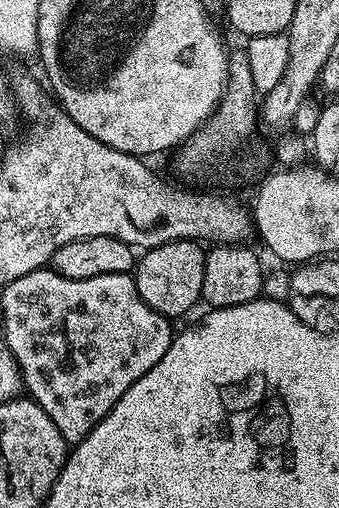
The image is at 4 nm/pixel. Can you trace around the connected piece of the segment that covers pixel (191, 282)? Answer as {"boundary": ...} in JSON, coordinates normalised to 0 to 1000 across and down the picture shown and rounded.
{"boundary":[[[504,469],[496,478],[425,492],[392,528],[392,547],[416,593],[463,618],[490,620],[507,632],[525,630],[525,620],[546,618],[575,594],[590,594],[608,512],[602,488],[569,472]]]}

